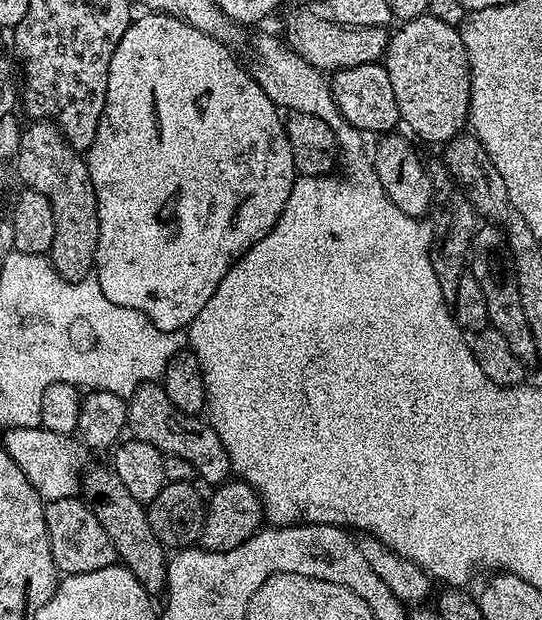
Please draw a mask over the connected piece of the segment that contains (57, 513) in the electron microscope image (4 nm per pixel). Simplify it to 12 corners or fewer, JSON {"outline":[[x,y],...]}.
{"outline":[[78,496],[46,502],[60,574],[116,564],[113,539]]}

